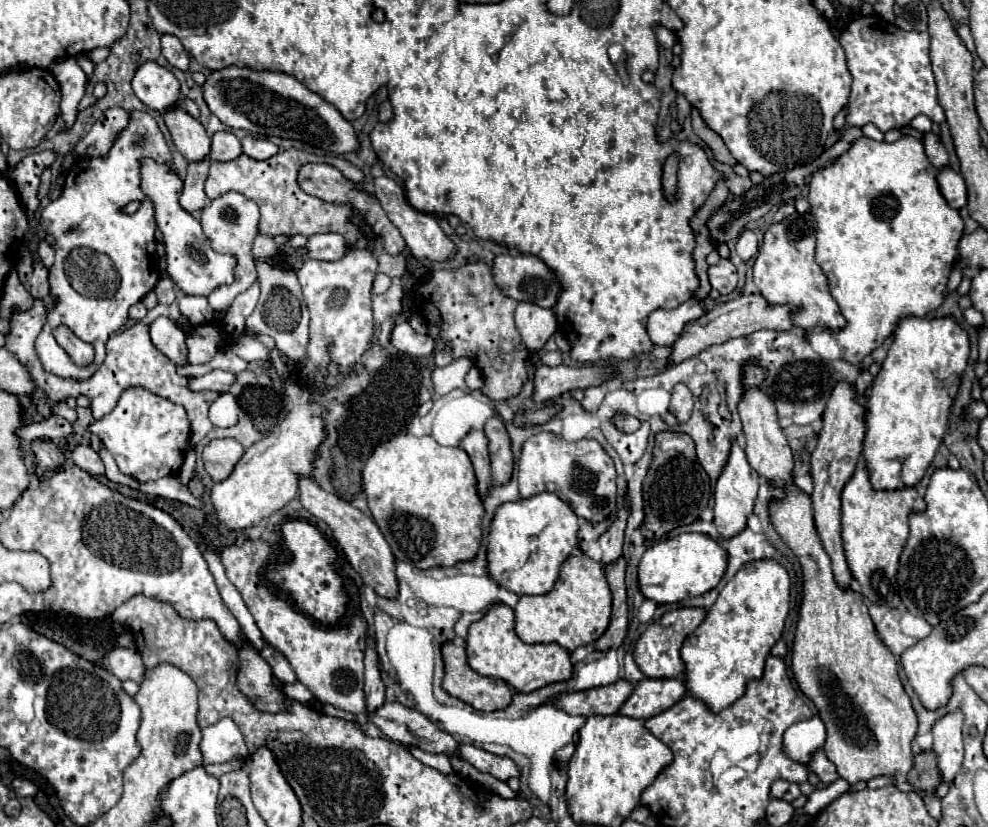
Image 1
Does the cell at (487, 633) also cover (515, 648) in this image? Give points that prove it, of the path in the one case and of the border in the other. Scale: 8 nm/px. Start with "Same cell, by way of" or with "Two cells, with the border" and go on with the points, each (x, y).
Same cell, by way of (487, 638)

